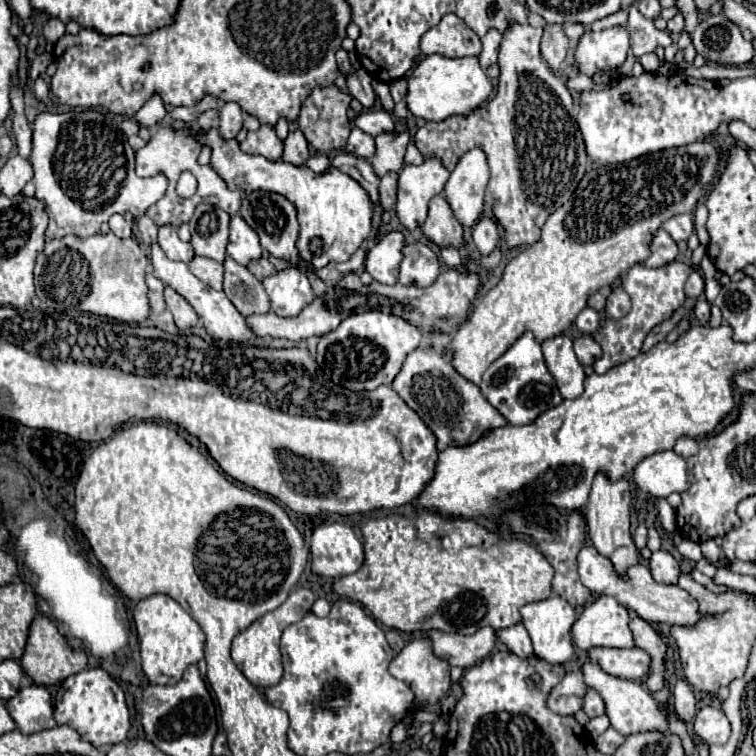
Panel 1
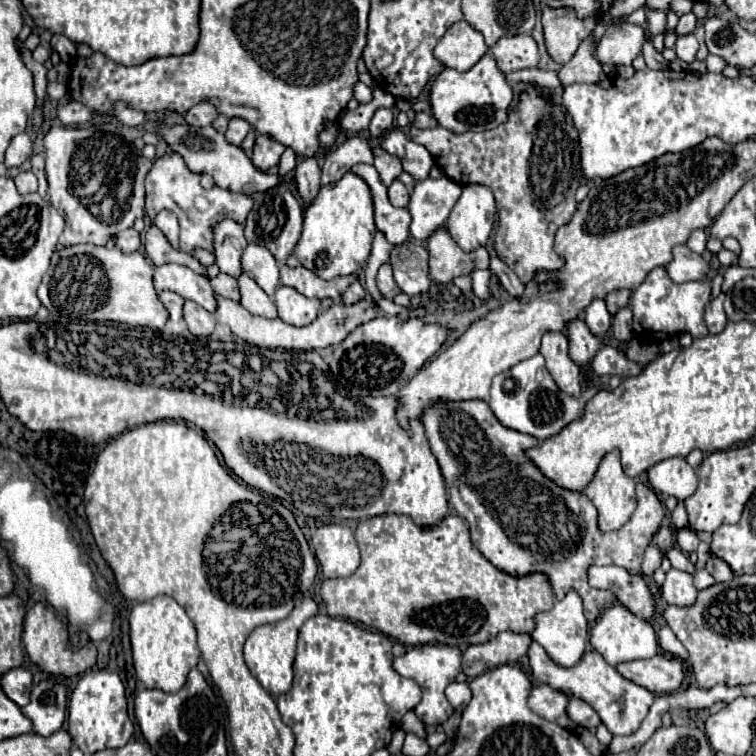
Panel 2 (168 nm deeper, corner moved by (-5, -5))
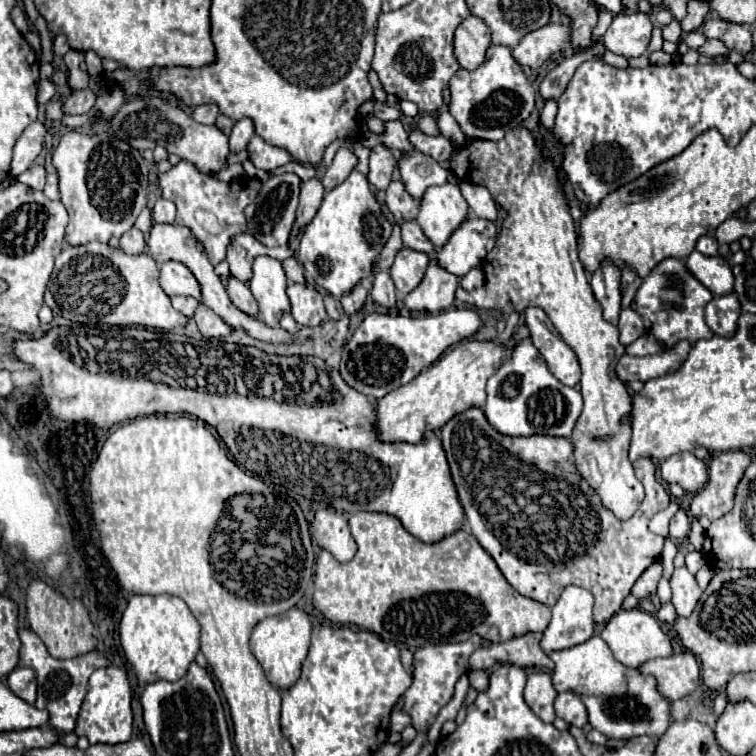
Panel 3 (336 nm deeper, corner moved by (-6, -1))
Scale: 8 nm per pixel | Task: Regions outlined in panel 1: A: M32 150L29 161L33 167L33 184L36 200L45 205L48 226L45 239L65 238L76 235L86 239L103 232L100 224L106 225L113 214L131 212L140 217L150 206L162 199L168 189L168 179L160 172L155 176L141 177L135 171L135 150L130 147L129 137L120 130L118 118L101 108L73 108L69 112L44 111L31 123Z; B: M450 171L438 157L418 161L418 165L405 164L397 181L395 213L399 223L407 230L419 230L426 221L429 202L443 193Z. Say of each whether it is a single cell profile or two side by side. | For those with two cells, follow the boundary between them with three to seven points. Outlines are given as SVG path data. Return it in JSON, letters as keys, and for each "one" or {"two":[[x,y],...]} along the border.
{"A":"one","B":"one"}

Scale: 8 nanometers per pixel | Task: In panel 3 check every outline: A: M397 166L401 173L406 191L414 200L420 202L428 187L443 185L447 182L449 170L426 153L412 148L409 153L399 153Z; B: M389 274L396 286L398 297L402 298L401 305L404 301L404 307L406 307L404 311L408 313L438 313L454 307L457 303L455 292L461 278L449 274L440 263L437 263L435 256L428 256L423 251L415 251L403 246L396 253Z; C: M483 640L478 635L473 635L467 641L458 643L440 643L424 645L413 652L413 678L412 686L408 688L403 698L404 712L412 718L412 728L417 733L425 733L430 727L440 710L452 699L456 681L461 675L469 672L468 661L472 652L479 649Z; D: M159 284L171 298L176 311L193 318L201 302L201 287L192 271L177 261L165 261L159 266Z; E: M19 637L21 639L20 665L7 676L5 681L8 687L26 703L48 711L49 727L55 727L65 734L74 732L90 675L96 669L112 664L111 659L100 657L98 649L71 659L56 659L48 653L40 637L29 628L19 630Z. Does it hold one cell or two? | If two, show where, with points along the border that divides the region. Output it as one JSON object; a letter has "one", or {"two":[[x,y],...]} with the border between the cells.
{"A":"one","B":{"two":[[431,256],[419,283],[401,297]]},"C":"one","D":{"two":[[170,297],[173,295],[189,295],[198,302]]},"E":{"two":[[20,665],[28,666],[34,673],[36,679],[36,698],[33,702],[34,704]]}}

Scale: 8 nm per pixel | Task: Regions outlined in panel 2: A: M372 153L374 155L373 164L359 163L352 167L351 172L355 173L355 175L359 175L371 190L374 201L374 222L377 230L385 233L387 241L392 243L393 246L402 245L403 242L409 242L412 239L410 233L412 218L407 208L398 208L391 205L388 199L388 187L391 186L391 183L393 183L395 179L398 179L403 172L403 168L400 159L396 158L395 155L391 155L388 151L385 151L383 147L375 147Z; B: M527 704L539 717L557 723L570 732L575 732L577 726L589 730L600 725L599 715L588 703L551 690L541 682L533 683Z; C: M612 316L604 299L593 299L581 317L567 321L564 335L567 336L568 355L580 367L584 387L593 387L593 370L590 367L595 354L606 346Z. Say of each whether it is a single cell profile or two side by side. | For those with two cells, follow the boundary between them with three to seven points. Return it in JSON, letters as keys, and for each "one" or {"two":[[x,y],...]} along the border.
{"A":{"two":[[373,164],[378,178],[387,187]]},"B":{"two":[[570,697],[567,700],[566,715],[578,725]]},"C":{"two":[[582,315],[583,320],[591,331],[605,337]]}}

